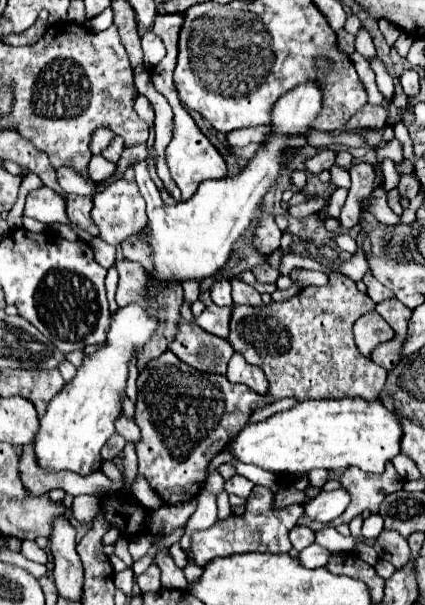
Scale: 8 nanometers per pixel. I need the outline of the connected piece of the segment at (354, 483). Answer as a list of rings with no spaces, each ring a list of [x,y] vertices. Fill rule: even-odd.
[[[386,463],[386,471],[382,475],[366,473],[362,469],[350,467],[342,473],[340,485],[350,493],[352,501],[348,509],[340,517],[336,517],[330,525],[350,523],[350,519],[360,515],[364,509],[370,509],[370,513],[376,513],[388,493],[402,489],[404,479],[396,473],[392,463]]]

